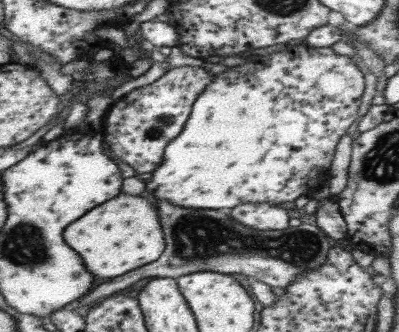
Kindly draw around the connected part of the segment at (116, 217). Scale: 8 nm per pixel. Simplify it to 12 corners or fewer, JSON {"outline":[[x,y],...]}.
{"outline":[[117,195],[63,231],[97,279],[163,251],[157,215]]}

